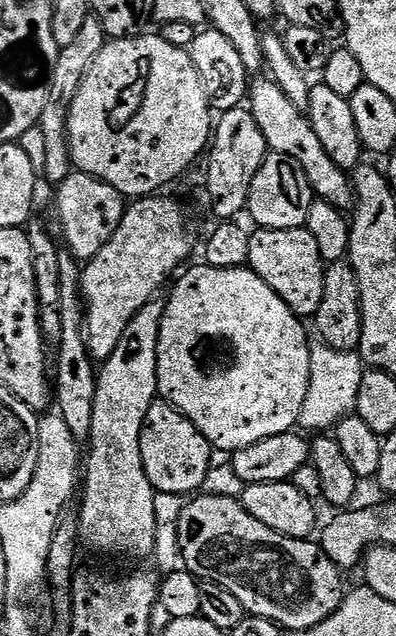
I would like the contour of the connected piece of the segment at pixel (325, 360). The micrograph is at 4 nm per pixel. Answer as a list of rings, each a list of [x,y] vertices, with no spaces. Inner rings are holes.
[[[313,344],[310,345],[309,351],[311,376],[307,396],[303,400],[299,426],[302,431],[329,432],[342,418],[350,417],[357,409],[363,363],[360,353],[352,350],[336,350],[324,344]]]

